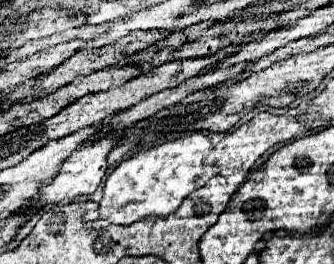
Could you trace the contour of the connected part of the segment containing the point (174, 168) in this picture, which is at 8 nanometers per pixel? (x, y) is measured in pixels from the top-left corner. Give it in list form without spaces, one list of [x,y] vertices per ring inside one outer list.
[[[193,133],[187,137],[171,139],[143,153],[137,153],[131,159],[125,159],[105,181],[103,199],[99,203],[99,217],[115,225],[131,225],[149,215],[171,215],[179,209],[191,191],[203,187],[211,177],[219,173],[217,167],[203,163],[203,157],[209,153],[209,149],[209,137],[203,133]]]

